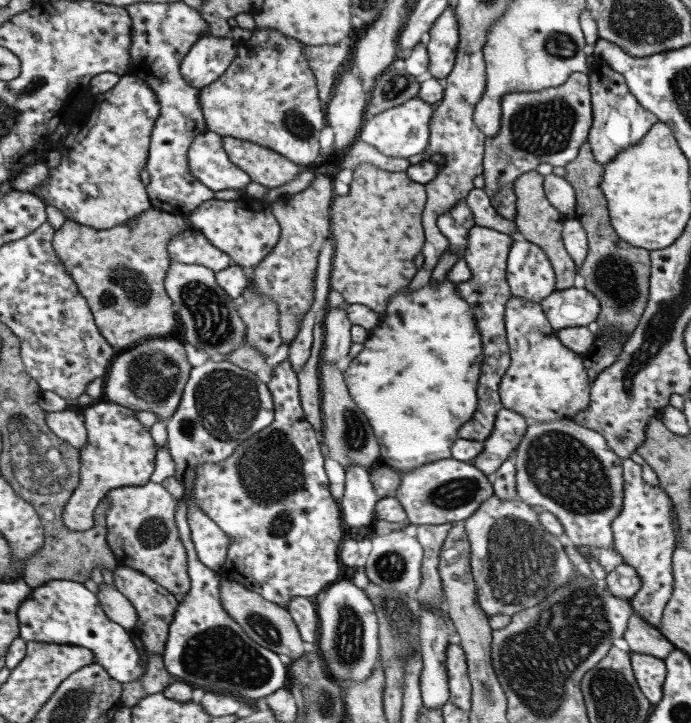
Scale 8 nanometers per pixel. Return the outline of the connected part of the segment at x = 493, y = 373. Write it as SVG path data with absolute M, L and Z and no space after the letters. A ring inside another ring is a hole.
M475 224L467 234L467 246L461 262L471 271L471 278L457 283L454 287L459 292L459 297L471 306L471 315L481 339L483 360L478 378L479 386L476 388L476 409L472 417L458 428L457 438L484 441L493 430L496 412L502 407L498 385L510 363L503 310L511 297L511 292L505 274L507 253L514 241L515 239L508 235Z

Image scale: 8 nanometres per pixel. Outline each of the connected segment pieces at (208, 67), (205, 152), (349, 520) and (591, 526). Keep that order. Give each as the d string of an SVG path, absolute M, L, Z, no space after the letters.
M205 35L196 40L179 63L181 78L200 89L213 82L235 58L236 44L229 36Z
M211 131L197 135L186 152L188 170L209 190L244 189L250 178L225 154L222 137Z
M359 465L344 468L344 491L337 501L343 525L351 528L375 521L375 503L379 497L370 483L369 469Z
M558 418L557 421L542 422L526 426L524 435L517 443L515 455L515 492L516 498L529 506L541 506L544 511L553 514L561 523L564 540L573 546L587 548L585 556L593 579L601 584L606 577L599 563L590 556L595 549L606 549L613 546L611 521L619 515L622 505L622 459L611 452L605 439L594 430L579 426L568 418Z

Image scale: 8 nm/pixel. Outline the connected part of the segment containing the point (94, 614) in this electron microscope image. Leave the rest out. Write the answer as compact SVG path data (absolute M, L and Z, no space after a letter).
M55 579L31 589L16 610L18 637L27 641L75 645L89 649L94 662L99 663L106 673L117 682L129 682L141 676L138 650L130 641L126 629L111 622L101 610L97 597L71 579Z

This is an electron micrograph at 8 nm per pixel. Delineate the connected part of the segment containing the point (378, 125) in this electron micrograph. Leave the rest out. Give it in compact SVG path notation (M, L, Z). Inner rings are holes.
M415 96L364 121L357 132L356 140L369 144L387 157L409 158L426 149L433 112L434 106Z

